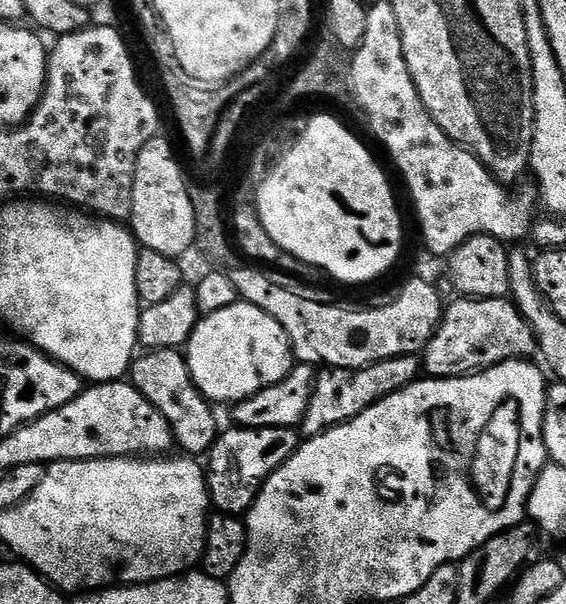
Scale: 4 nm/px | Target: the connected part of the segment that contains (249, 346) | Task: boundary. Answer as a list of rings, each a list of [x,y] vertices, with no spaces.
[[[241,300],[232,308],[205,315],[192,332],[184,353],[192,380],[214,404],[243,402],[265,386],[283,382],[292,365],[290,341],[284,328],[268,312],[260,312],[260,308]]]

